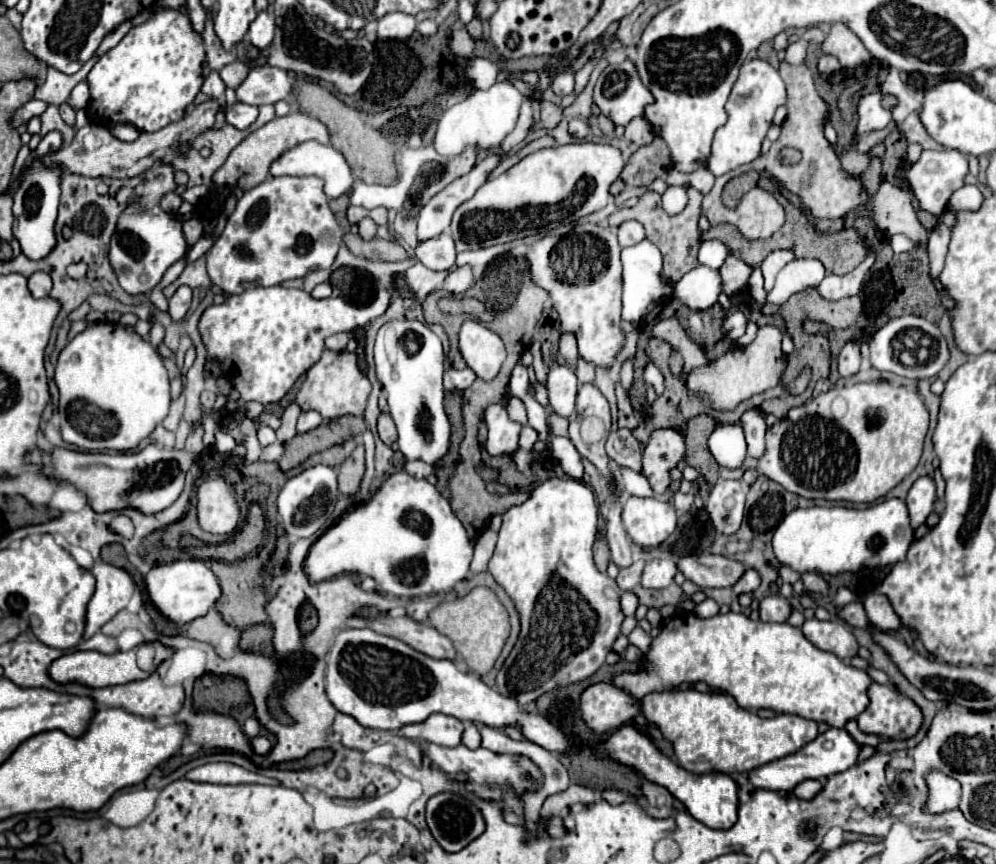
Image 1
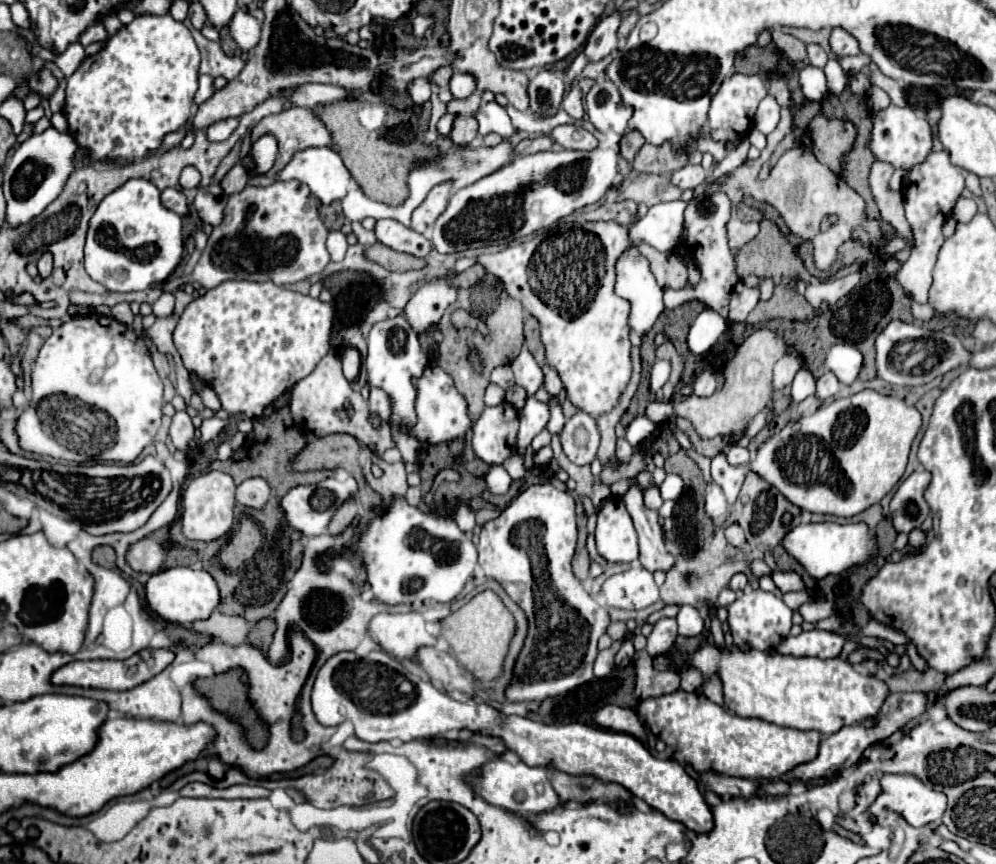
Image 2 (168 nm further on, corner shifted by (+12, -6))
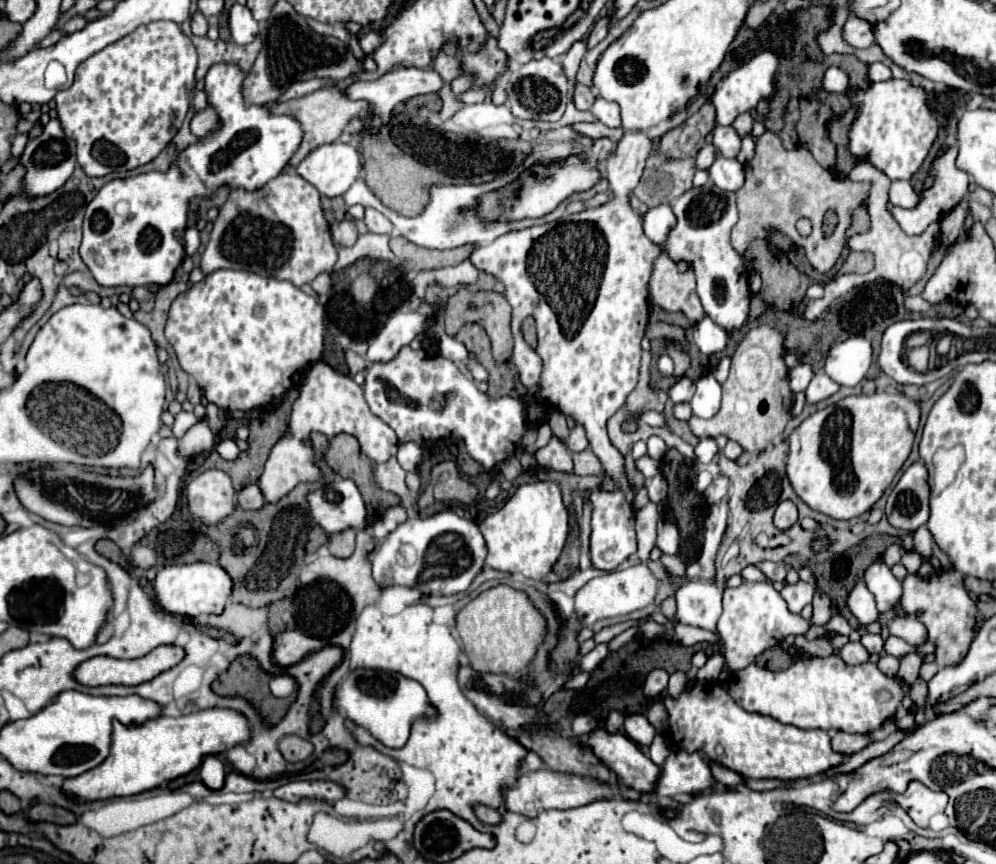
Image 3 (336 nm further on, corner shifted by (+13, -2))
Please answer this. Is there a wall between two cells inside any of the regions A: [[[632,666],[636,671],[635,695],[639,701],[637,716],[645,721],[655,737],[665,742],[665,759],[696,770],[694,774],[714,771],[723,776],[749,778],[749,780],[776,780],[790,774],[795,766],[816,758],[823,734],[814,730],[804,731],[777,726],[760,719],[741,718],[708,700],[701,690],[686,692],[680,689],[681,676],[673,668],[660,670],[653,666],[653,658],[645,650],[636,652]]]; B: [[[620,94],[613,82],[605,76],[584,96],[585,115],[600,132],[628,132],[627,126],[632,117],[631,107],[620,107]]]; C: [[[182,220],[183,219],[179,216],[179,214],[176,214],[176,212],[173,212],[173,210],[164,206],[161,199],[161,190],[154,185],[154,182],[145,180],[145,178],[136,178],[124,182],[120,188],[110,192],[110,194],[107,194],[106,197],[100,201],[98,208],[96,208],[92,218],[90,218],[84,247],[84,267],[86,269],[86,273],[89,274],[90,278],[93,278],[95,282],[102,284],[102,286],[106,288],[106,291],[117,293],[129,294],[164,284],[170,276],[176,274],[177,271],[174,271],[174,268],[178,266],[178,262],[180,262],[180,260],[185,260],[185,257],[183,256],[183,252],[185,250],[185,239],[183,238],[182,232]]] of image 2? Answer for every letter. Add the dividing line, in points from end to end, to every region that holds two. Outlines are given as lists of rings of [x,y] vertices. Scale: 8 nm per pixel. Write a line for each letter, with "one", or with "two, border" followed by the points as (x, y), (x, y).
A: two, border (679, 689), (661, 695), (646, 697), (639, 701)
B: one
C: one

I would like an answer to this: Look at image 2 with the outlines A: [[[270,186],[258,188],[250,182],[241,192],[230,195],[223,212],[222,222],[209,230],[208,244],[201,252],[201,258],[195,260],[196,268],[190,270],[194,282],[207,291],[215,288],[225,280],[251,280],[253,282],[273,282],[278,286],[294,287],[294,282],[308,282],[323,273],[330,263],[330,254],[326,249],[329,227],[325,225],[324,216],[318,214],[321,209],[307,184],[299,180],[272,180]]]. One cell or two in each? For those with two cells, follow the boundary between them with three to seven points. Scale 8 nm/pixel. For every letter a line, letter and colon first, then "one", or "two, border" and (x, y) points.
A: one

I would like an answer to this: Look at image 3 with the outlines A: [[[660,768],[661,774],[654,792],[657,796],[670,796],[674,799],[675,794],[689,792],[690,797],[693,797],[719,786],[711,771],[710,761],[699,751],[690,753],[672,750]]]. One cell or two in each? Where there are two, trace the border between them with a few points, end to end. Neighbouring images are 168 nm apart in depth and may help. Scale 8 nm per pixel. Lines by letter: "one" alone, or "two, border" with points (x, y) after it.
A: one

